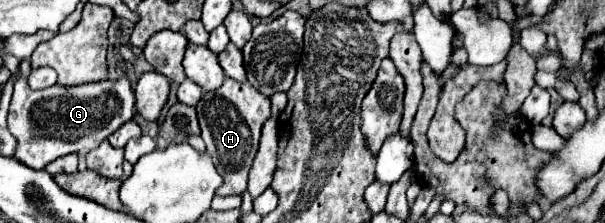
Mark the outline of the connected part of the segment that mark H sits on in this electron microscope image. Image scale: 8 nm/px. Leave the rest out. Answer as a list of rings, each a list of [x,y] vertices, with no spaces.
[[[226,77],[220,89],[202,95],[202,99],[196,105],[196,113],[202,129],[202,139],[206,143],[206,151],[210,153],[218,173],[224,179],[216,195],[240,195],[246,189],[248,171],[258,151],[260,129],[270,117],[270,99],[264,99],[264,95],[260,95],[250,83],[238,83]]]

